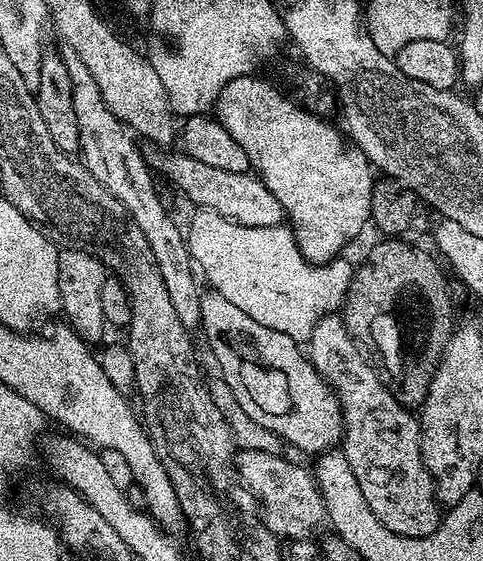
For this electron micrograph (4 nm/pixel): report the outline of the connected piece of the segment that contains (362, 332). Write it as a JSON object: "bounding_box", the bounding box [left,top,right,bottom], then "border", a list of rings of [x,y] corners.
{"bounding_box":[340,237,452,405],"border":[[[386,237],[366,255],[366,260],[358,267],[358,272],[350,275],[350,287],[340,307],[340,314],[346,329],[363,348],[374,350],[373,362],[382,376],[386,388],[394,394],[397,403],[403,405],[421,404],[426,398],[430,382],[438,369],[438,362],[452,334],[450,323],[450,295],[442,280],[439,260],[433,254],[421,251],[410,243],[402,243],[401,238]]]}

